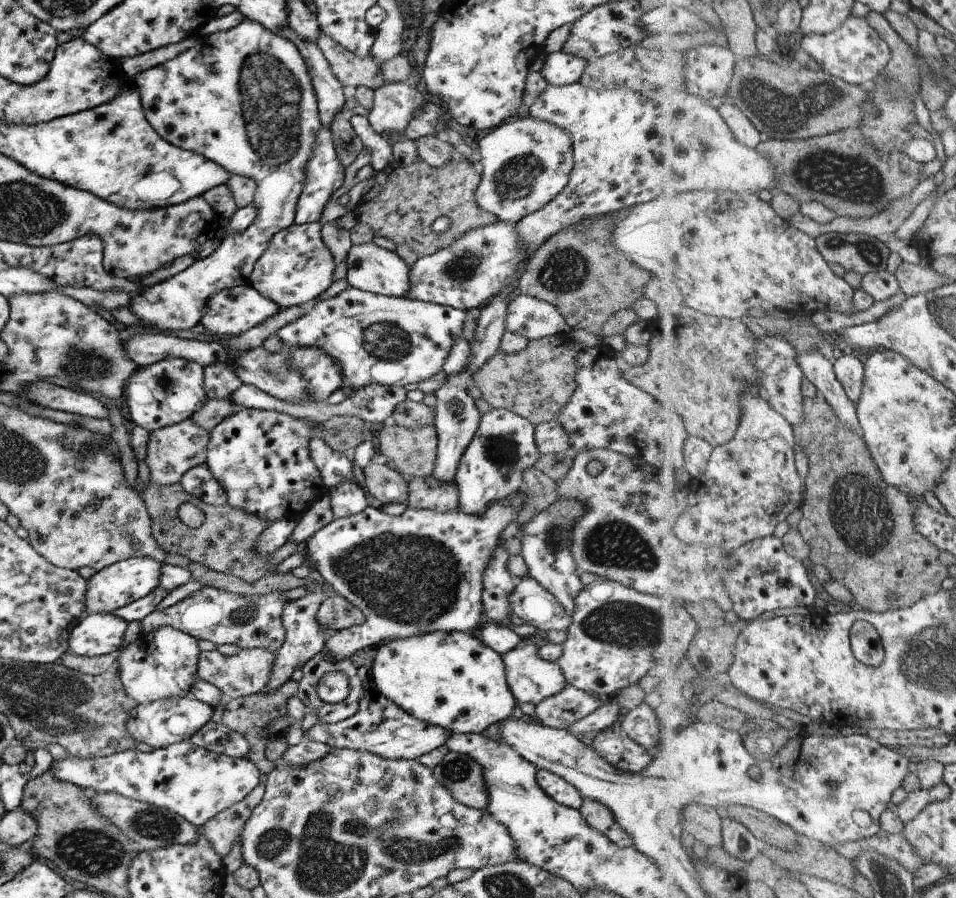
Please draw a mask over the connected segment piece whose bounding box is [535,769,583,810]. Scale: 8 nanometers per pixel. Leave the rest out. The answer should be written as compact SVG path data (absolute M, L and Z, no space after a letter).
M536 769L535 780L541 790L557 804L578 810L582 796L562 778L545 769Z

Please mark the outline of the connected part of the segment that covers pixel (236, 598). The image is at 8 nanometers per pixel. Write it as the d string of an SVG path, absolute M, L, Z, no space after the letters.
M205 585L173 606L144 616L140 620L140 632L169 625L197 640L209 640L215 645L233 644L240 649L263 649L275 654L285 638L280 616L287 599L281 593L273 591L265 595L241 596L225 591L222 587Z

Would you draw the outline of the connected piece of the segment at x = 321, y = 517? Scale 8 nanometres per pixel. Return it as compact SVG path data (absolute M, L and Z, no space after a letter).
M328 494L313 504L299 517L286 542L294 542L299 548L312 534L333 520Z

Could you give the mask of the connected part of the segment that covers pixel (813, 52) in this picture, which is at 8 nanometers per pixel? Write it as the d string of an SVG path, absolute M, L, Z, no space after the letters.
M850 16L845 24L826 35L801 37L802 47L833 76L853 85L867 87L885 71L891 62L890 44L874 29L865 17Z

